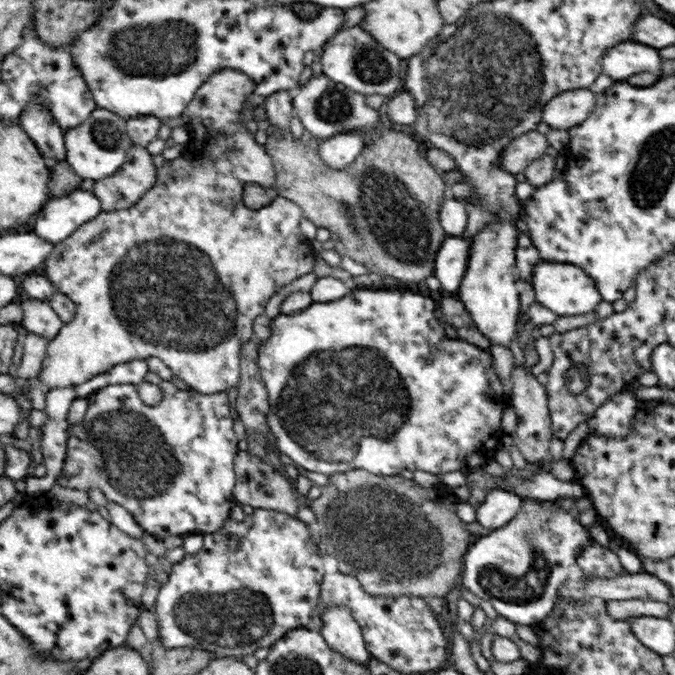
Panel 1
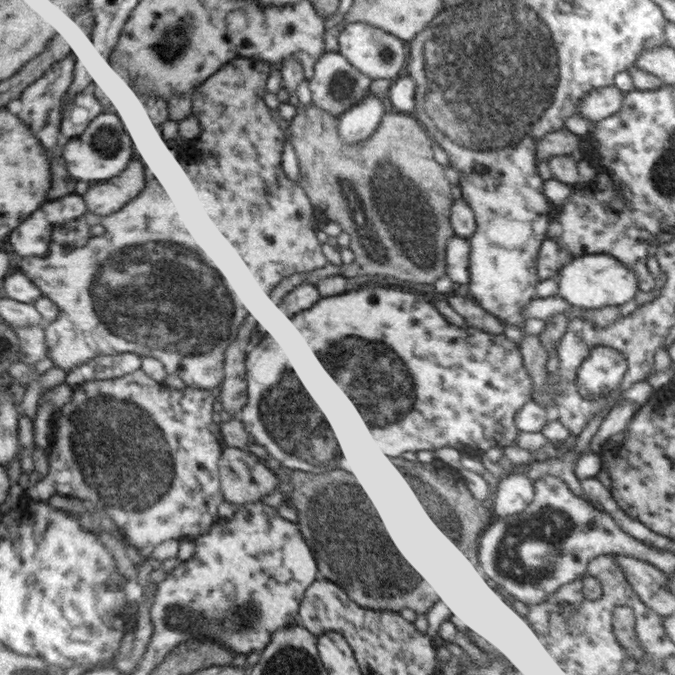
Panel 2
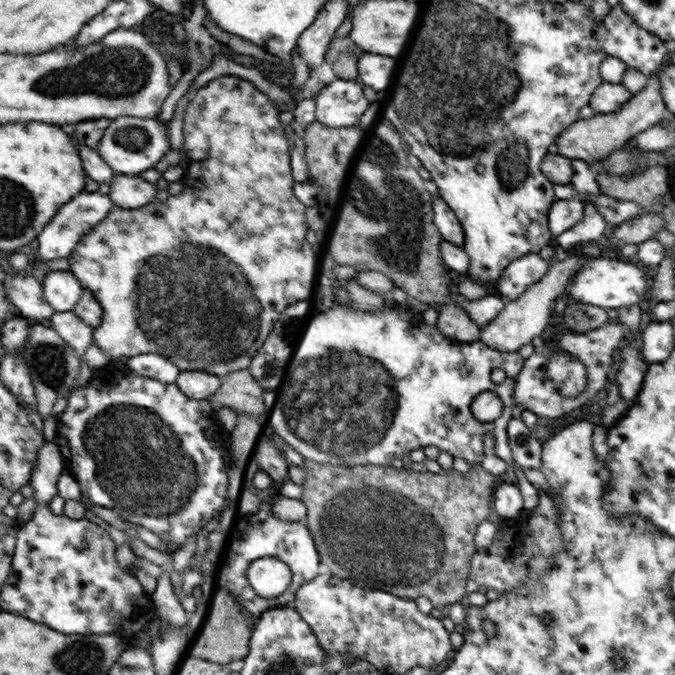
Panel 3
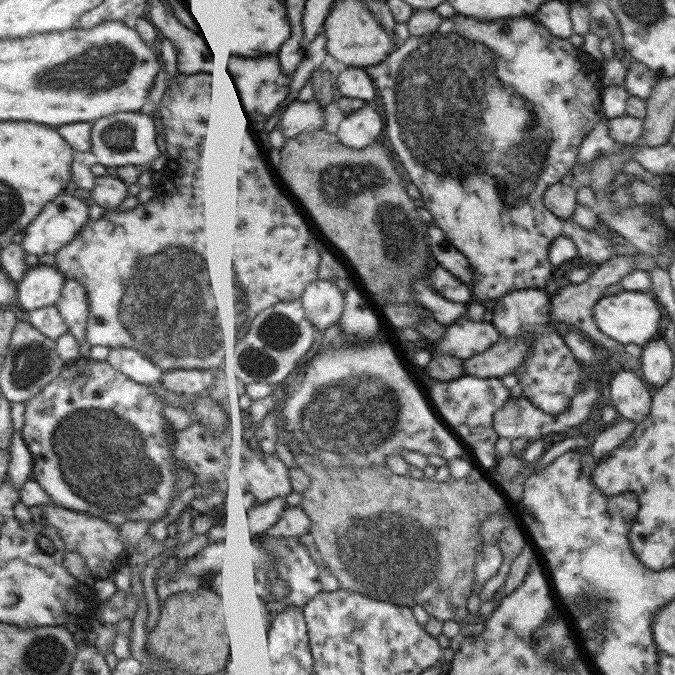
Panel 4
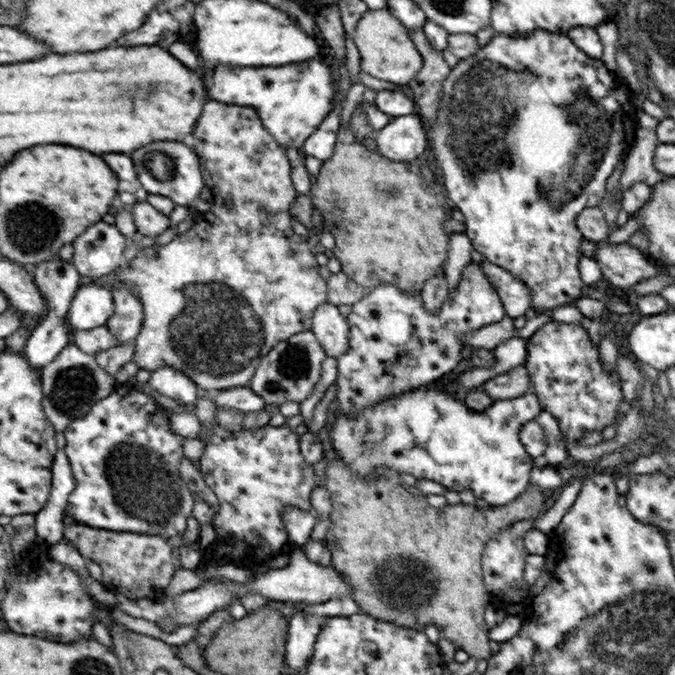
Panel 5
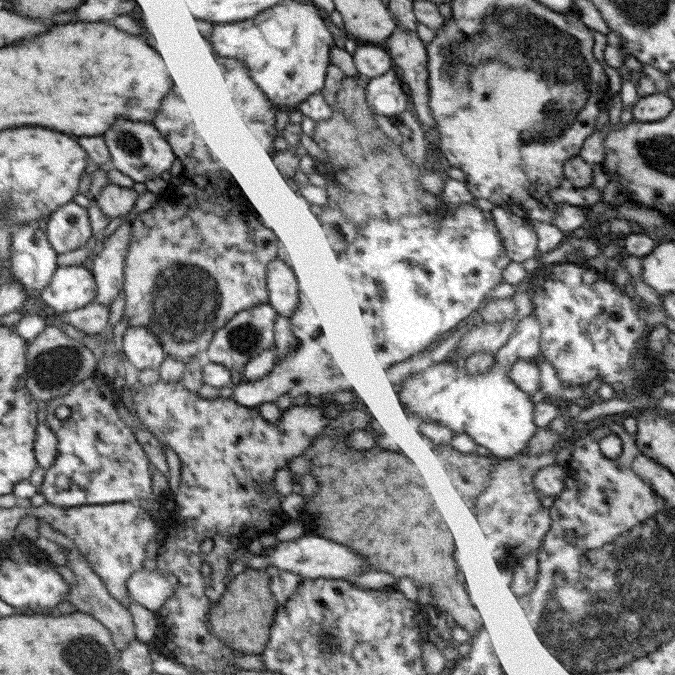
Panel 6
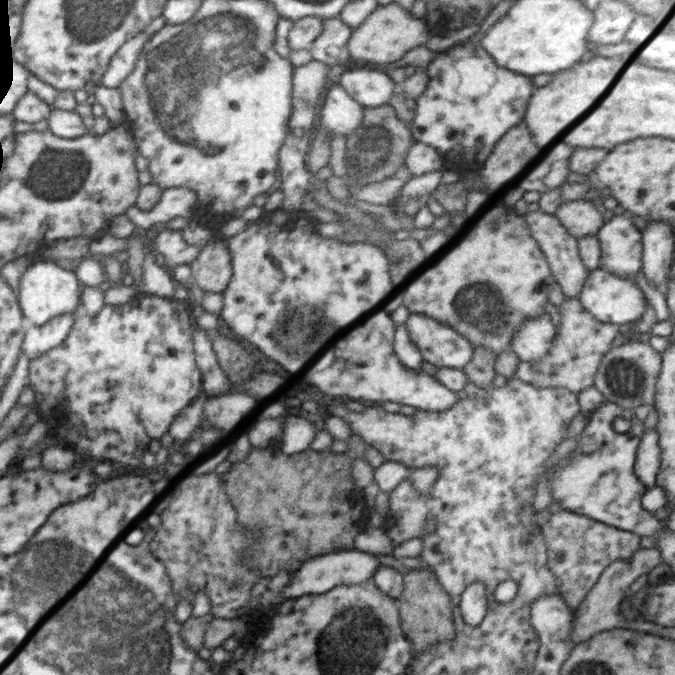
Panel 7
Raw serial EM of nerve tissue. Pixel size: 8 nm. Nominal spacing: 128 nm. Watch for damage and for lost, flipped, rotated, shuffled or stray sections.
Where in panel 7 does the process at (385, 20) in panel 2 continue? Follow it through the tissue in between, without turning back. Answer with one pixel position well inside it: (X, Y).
(387, 35)

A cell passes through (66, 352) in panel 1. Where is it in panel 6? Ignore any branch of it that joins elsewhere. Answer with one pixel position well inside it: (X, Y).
(186, 272)

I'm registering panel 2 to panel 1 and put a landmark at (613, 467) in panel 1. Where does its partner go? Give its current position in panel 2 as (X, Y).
(629, 462)

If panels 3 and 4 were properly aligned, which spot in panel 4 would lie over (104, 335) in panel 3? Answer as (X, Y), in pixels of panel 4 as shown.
(75, 333)

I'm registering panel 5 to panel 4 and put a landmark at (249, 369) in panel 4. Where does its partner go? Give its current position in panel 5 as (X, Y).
(273, 396)

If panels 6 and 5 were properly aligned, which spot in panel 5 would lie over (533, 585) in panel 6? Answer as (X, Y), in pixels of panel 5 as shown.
(521, 641)

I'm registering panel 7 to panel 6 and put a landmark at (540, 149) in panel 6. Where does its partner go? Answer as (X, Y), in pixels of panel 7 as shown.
(187, 170)

